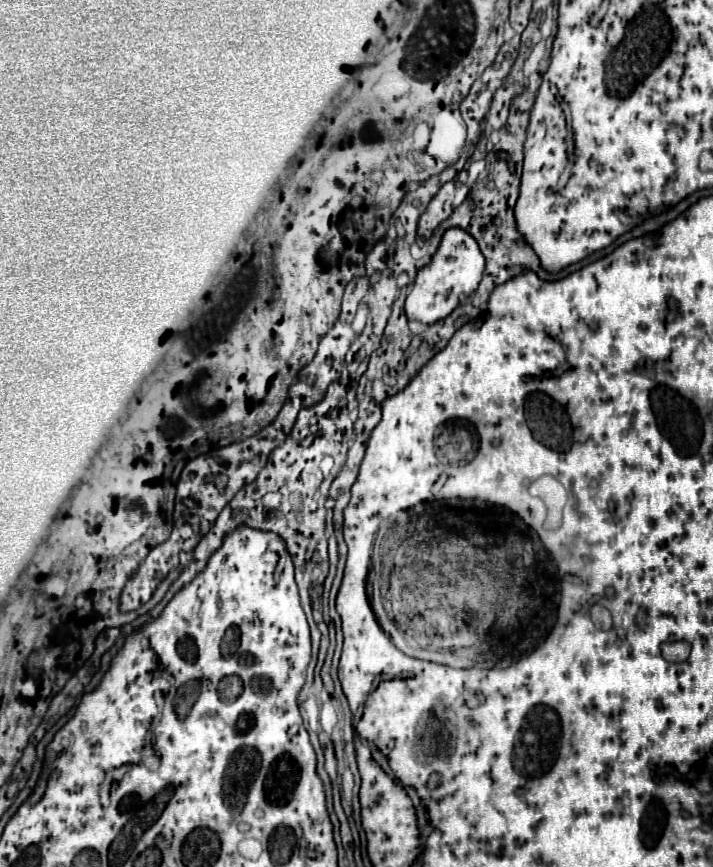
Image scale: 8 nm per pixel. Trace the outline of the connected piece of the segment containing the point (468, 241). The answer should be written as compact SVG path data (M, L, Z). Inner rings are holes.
M462 228L446 230L432 262L424 266L422 270L418 270L418 276L406 296L404 310L406 310L408 320L434 324L446 318L448 314L452 314L454 308L460 306L460 296L470 296L476 292L482 280L482 274L484 274L484 256L480 254L476 240Z

